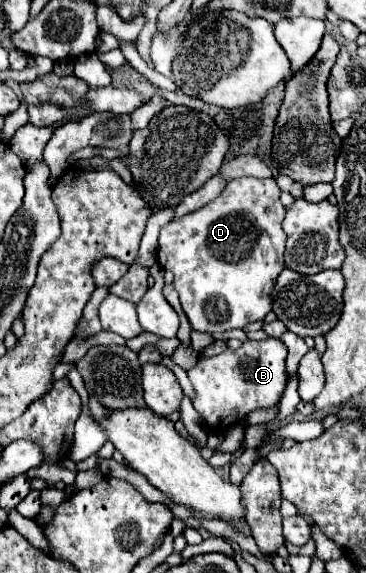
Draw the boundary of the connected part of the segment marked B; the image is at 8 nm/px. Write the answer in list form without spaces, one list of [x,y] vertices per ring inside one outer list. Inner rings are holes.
[[[267,337],[263,341],[245,339],[235,351],[225,349],[221,355],[199,359],[199,363],[187,371],[195,387],[195,409],[209,427],[227,427],[241,421],[255,409],[273,407],[285,389],[285,345],[281,339]]]

